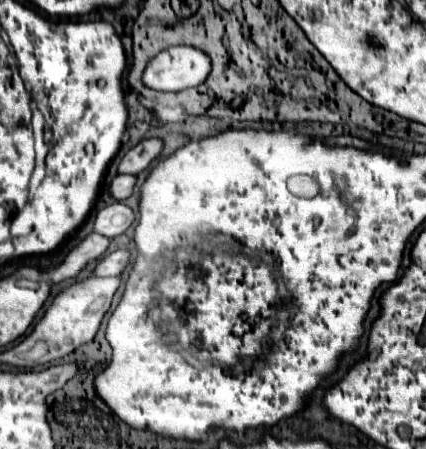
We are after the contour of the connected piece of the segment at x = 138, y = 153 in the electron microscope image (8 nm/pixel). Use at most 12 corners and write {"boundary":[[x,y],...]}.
{"boundary":[[160,138],[142,140],[118,166],[140,174],[162,154]]}

